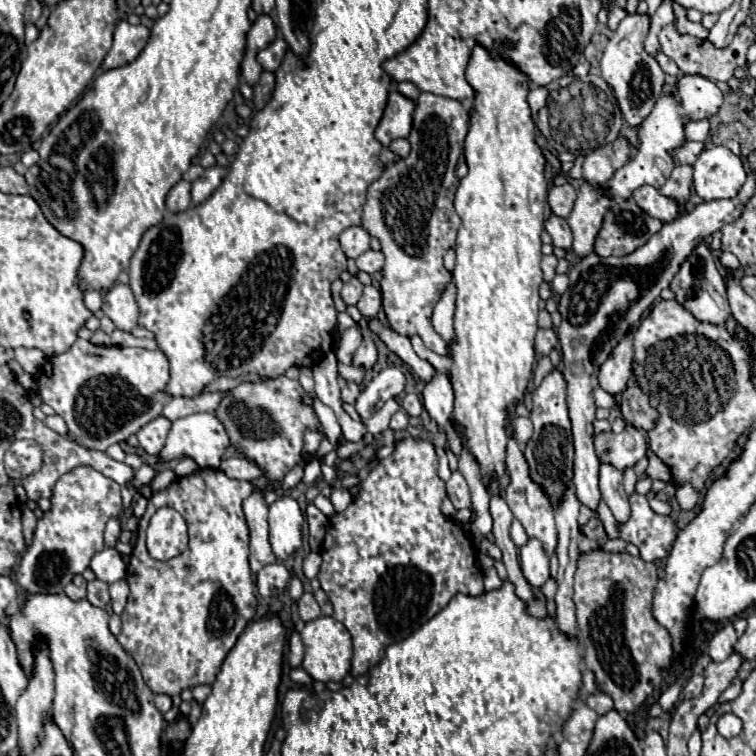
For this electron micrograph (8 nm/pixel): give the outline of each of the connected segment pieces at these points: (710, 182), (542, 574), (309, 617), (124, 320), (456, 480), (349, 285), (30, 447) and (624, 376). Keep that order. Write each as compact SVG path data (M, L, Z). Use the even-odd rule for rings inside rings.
M727 147L705 149L693 165L693 185L703 201L731 199L743 187L747 173L737 155Z
M529 539L519 549L521 571L531 587L541 587L549 579L549 555L539 539Z
M303 593L303 597L299 599L297 605L299 605L299 615L301 615L301 619L303 619L305 623L307 623L307 621L313 621L313 619L317 619L317 617L321 615L319 605L317 605L313 593Z
M115 283L103 297L103 307L105 315L115 323L117 329L121 331L131 331L133 327L137 327L137 319L139 319L139 307L137 301L133 297L133 291L129 289L129 285L121 285Z
M453 471L451 479L447 481L447 495L451 497L451 501L453 501L453 505L455 505L457 509L471 507L471 495L469 495L469 487L467 487L465 477L463 477L459 471Z
M351 277L351 279L343 285L343 289L341 289L341 297L343 297L343 301L345 301L347 305L357 305L357 301L359 301L359 297L361 297L361 291L363 291L363 285L359 283L359 279L357 279L357 277Z
M33 439L15 441L5 453L5 469L13 479L27 477L39 471L41 463L43 463L43 449Z
M629 329L623 335L623 339L611 351L607 361L601 365L599 385L611 395L619 395L621 391L625 391L627 381L633 375L631 363L633 363L633 329Z

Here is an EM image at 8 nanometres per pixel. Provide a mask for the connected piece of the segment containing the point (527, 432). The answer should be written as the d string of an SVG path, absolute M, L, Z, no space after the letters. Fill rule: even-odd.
M517 417L513 427L515 427L515 439L519 441L519 447L523 449L527 445L527 441L531 439L531 435L533 435L533 425L531 425L529 417Z

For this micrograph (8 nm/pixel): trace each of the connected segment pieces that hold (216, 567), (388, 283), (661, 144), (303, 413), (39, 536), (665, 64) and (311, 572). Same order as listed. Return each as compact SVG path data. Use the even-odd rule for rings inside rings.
M199 469L189 477L175 479L167 489L153 493L145 515L139 519L139 537L127 567L127 583L131 591L127 597L127 605L121 613L123 627L117 639L123 649L135 659L145 683L153 693L165 693L173 697L179 695L183 689L193 689L195 685L211 685L219 673L223 659L233 649L241 631L257 615L259 599L247 561L249 529L241 509L243 499L249 497L253 489L255 487L249 481L231 479L221 469ZM161 507L171 507L179 511L189 527L189 547L169 561L153 559L145 547L145 529L149 517Z
M421 93L417 99L417 107L413 113L413 129L409 133L411 153L405 159L395 161L393 165L385 167L379 181L369 185L367 203L363 205L363 229L381 241L381 251L385 255L383 277L381 277L381 295L383 295L383 309L387 313L389 325L407 337L419 335L431 351L439 355L447 355L447 343L435 333L431 325L431 313L441 297L445 285L451 281L451 273L443 267L443 253L455 245L457 229L461 227L461 219L453 207L453 195L457 189L455 165L463 153L463 141L469 131L469 113L465 111L461 101Z
M685 75L677 83L673 95L661 95L651 115L641 123L639 149L635 157L631 157L627 165L617 169L613 179L605 183L605 189L609 189L611 197L629 199L631 193L641 185L653 185L655 189L659 189L673 171L673 159L669 157L669 149L675 149L685 143L685 137L683 137L685 119L709 119L711 115L719 111L721 103L723 103L723 95L719 87L713 81L699 75Z
M285 375L275 379L265 377L259 383L239 383L227 391L215 409L215 415L225 425L235 451L245 455L269 479L269 489L277 487L295 465L305 463L303 435L307 429L319 427L313 407L303 401L303 387L297 379L289 379Z
M87 467L73 469L57 481L51 497L51 509L43 515L43 519L39 519L33 543L27 547L17 567L19 605L23 605L23 597L27 593L61 593L73 575L79 575L89 567L91 557L105 547L105 523L111 517L123 517L119 489L121 487L113 479Z
M659 51L659 53L655 53L653 57L655 57L655 61L661 65L661 69L663 69L667 75L673 75L673 77L675 77L675 75L679 73L679 67L675 65L675 61L671 61L665 53Z
M309 553L303 561L303 575L307 579L315 579L319 573L319 565L321 565L321 555L319 553Z

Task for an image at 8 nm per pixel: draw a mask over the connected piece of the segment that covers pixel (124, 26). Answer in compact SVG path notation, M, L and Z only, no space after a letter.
M119 21L113 37L113 47L105 55L101 69L115 69L135 61L147 45L149 35L151 31L145 25L129 25L127 21Z

